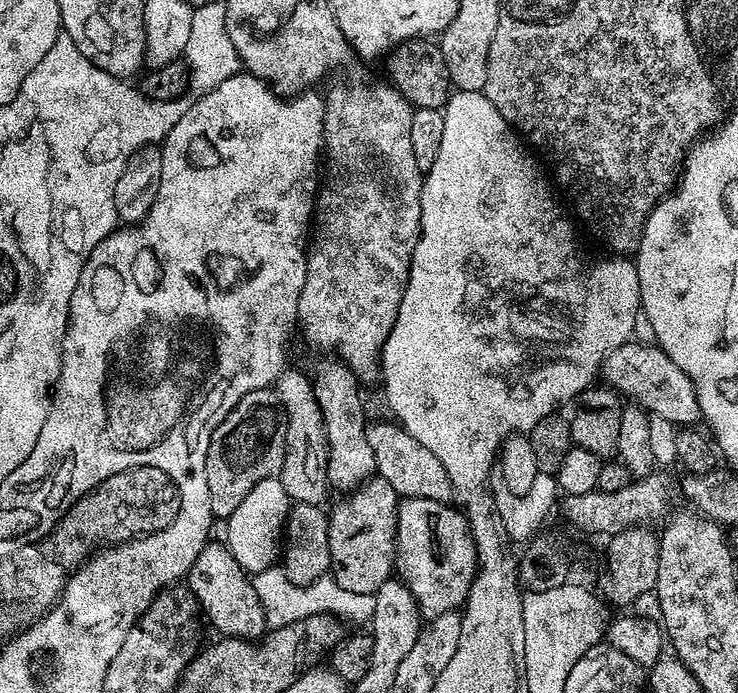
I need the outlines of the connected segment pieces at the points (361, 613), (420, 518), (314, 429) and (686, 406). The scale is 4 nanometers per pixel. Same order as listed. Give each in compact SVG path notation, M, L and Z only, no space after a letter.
M273 566L255 573L252 585L258 594L258 602L262 602L264 618L269 629L281 628L287 624L298 622L307 616L327 614L339 618L341 621L364 620L371 621L374 614L375 596L354 594L351 588L343 588L331 575L325 574L313 584L295 584L283 567Z
M430 498L401 499L396 523L396 550L394 568L399 579L410 589L425 621L438 618L447 612L457 611L467 601L468 591L476 577L476 543L468 525L468 518L459 507L451 508L451 503Z
M292 366L285 367L274 385L280 397L281 405L290 421L290 446L284 449L284 465L280 467L278 479L286 490L289 501L298 504L320 504L323 501L324 488L326 489L326 473L328 470L328 442L324 438L324 422L320 416L320 407L312 393L312 380L304 372Z
M644 342L618 346L618 350L604 360L602 380L613 392L624 398L634 398L635 403L651 415L661 415L675 426L696 426L701 423L694 382L690 382L690 378L682 374L682 370L678 370L678 366L674 366L674 362L658 346L649 346Z

